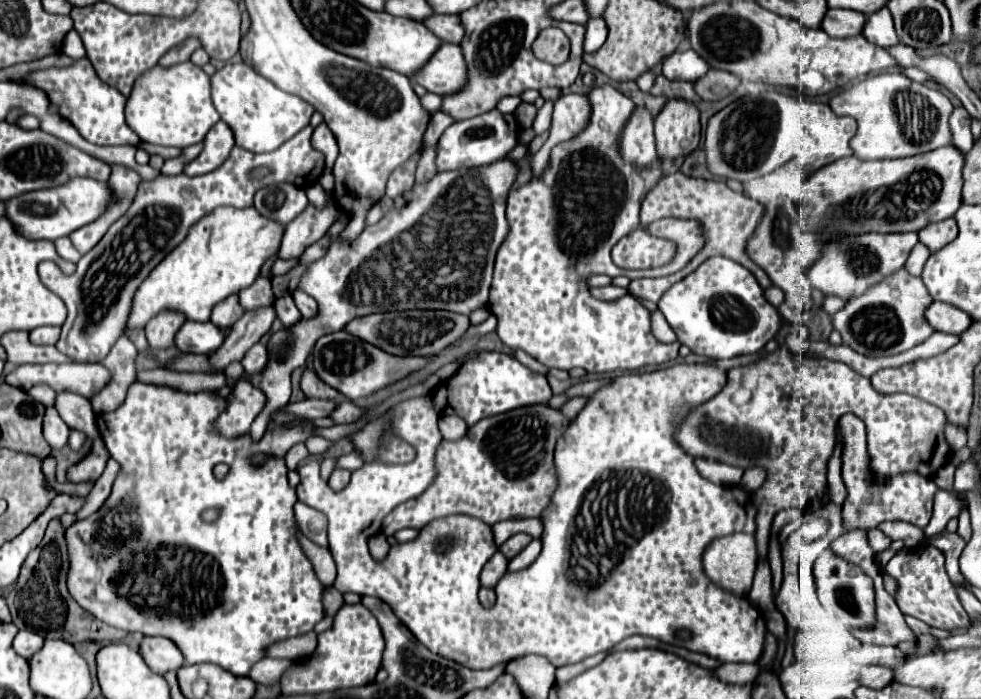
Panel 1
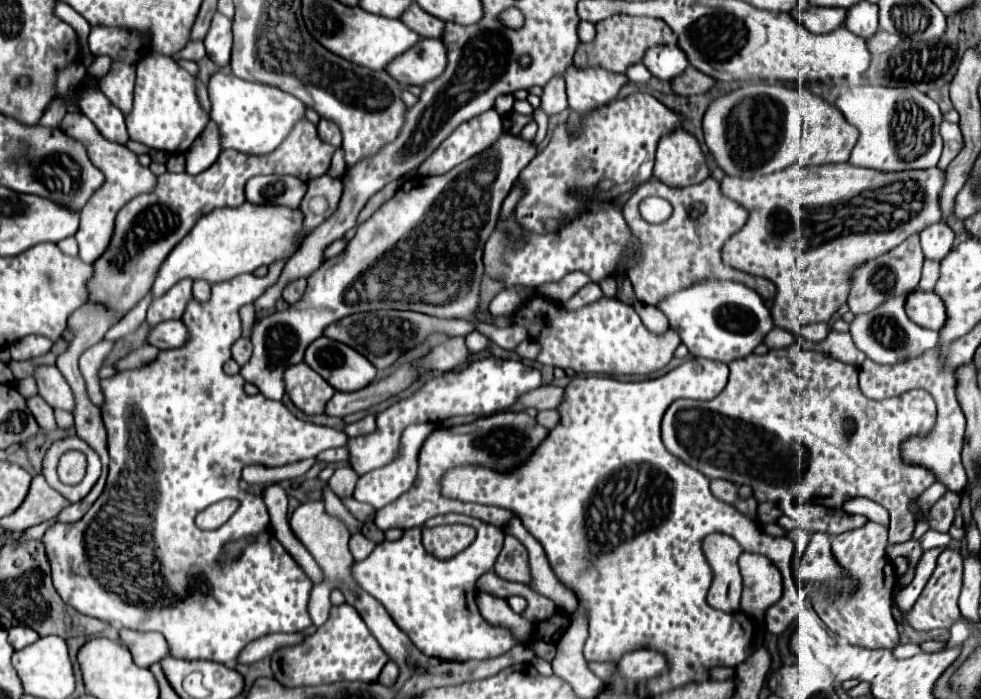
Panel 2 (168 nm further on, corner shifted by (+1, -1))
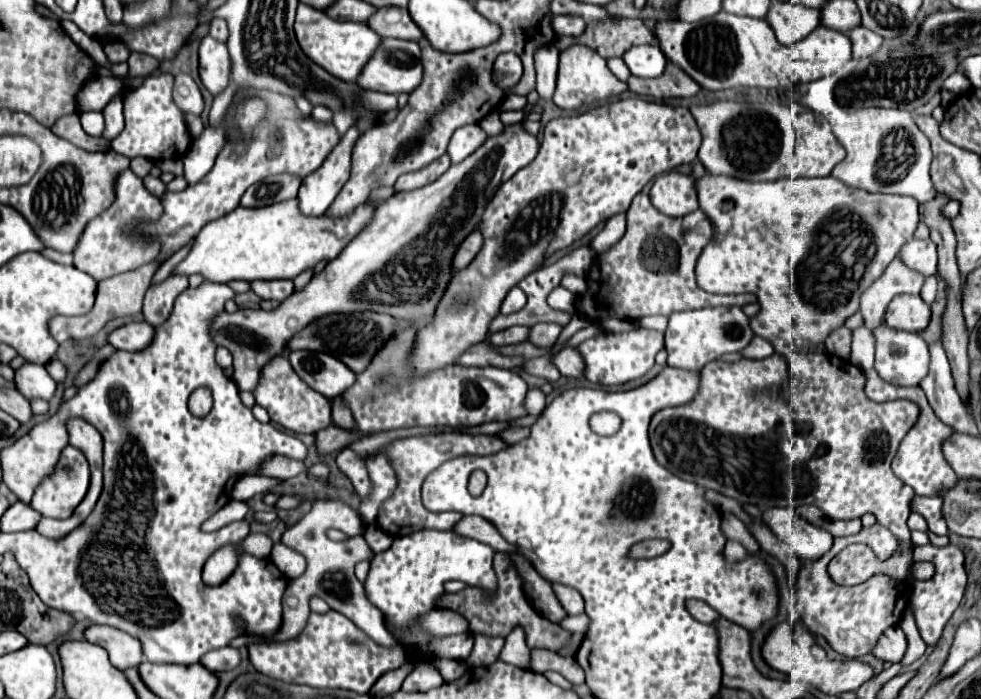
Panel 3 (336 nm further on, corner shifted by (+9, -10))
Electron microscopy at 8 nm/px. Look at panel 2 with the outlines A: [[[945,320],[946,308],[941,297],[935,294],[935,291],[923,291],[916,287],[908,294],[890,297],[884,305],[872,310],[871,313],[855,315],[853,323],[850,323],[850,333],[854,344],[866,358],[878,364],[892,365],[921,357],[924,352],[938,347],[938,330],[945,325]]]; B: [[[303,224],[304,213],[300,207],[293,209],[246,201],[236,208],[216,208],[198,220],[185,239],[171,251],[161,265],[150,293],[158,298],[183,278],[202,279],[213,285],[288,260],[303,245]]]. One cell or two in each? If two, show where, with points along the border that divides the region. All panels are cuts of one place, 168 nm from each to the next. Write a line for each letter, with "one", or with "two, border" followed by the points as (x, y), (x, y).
A: two, border (908, 294), (903, 303), (906, 315), (917, 324), (937, 331)
B: one

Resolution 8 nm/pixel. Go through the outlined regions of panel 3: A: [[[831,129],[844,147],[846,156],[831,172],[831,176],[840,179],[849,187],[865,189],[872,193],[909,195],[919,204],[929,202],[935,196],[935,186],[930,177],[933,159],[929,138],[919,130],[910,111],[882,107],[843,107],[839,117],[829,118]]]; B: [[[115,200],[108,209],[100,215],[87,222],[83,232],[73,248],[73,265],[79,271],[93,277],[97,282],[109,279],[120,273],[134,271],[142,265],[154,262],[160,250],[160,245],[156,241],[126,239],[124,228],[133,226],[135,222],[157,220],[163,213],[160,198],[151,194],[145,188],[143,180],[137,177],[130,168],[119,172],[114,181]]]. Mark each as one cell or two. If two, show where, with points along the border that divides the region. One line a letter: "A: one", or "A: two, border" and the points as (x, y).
A: one
B: one

